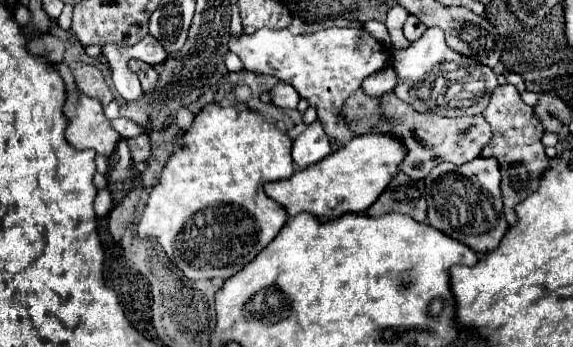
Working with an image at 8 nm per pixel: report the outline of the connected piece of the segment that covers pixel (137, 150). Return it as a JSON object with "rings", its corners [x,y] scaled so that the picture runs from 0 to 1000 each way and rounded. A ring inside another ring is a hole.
{"rings":[[[243,386],[229,403],[222,403],[222,415],[225,415],[225,432],[229,432],[229,455],[236,467],[250,467],[253,455],[260,455],[264,421],[260,421],[260,392],[257,386]]]}

